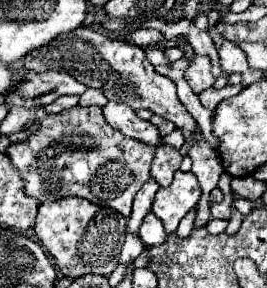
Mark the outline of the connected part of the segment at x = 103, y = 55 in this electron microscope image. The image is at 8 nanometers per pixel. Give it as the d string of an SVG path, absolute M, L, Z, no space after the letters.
M79 26L75 32L57 36L49 46L33 50L31 54L27 54L21 60L21 64L29 72L65 70L77 82L81 82L89 88L99 88L113 102L123 102L123 104L131 106L133 110L145 108L157 116L163 116L165 120L171 120L185 134L185 144L183 144L181 152L189 152L189 146L195 142L195 136L193 136L195 118L179 102L173 80L157 74L153 64L145 58L145 50L135 44L111 40L109 36L105 36L101 32Z

